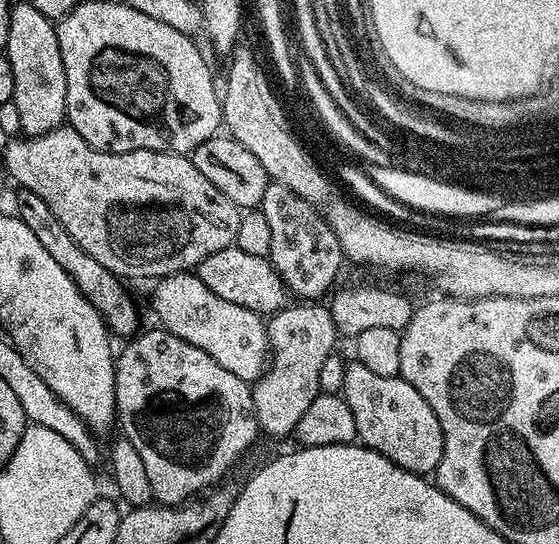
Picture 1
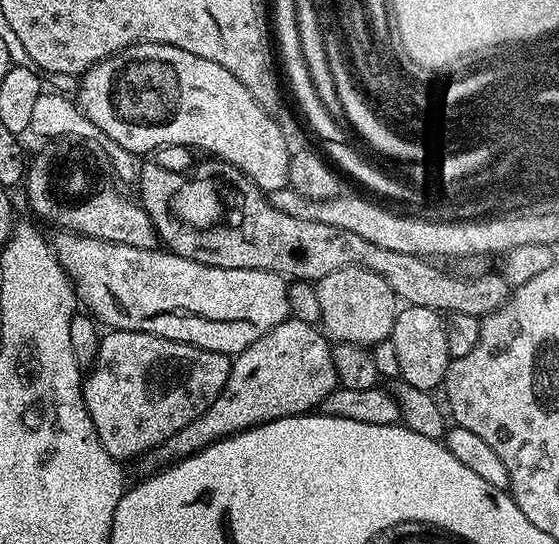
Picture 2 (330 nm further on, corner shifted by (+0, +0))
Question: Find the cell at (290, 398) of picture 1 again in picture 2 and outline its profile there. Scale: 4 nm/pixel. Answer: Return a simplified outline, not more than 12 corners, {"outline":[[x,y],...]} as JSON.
{"outline":[[350,267],[315,281],[329,341],[391,337],[398,297]]}

